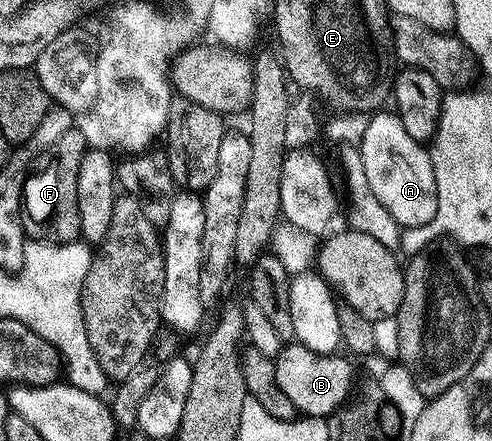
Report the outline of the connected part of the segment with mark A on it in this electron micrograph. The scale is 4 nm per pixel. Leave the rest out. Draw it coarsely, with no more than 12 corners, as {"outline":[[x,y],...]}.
{"outline":[[357,143],[373,195],[403,228],[429,224],[437,184],[428,147],[391,158]]}

